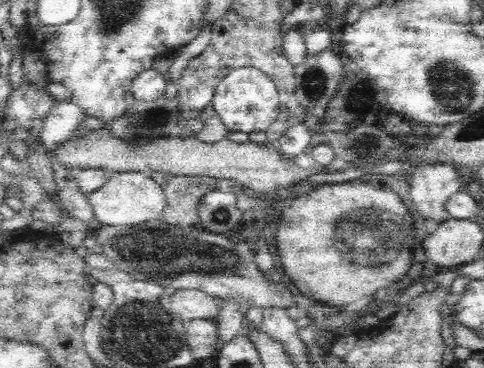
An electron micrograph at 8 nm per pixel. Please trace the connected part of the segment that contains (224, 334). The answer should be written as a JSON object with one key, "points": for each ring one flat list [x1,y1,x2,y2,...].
{"points":[[227,299,221,301,219,315,213,320,218,332,217,351,225,345,229,344,244,327,245,311,237,305,235,299]]}

